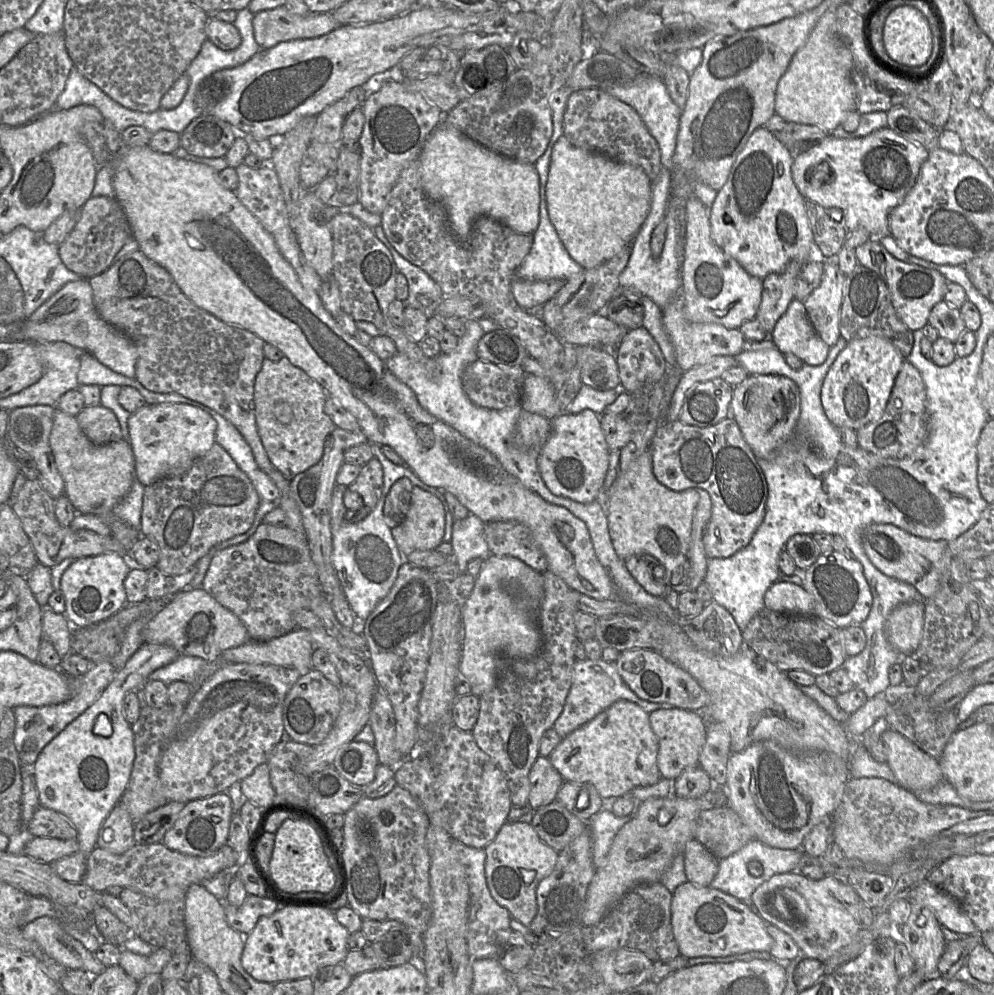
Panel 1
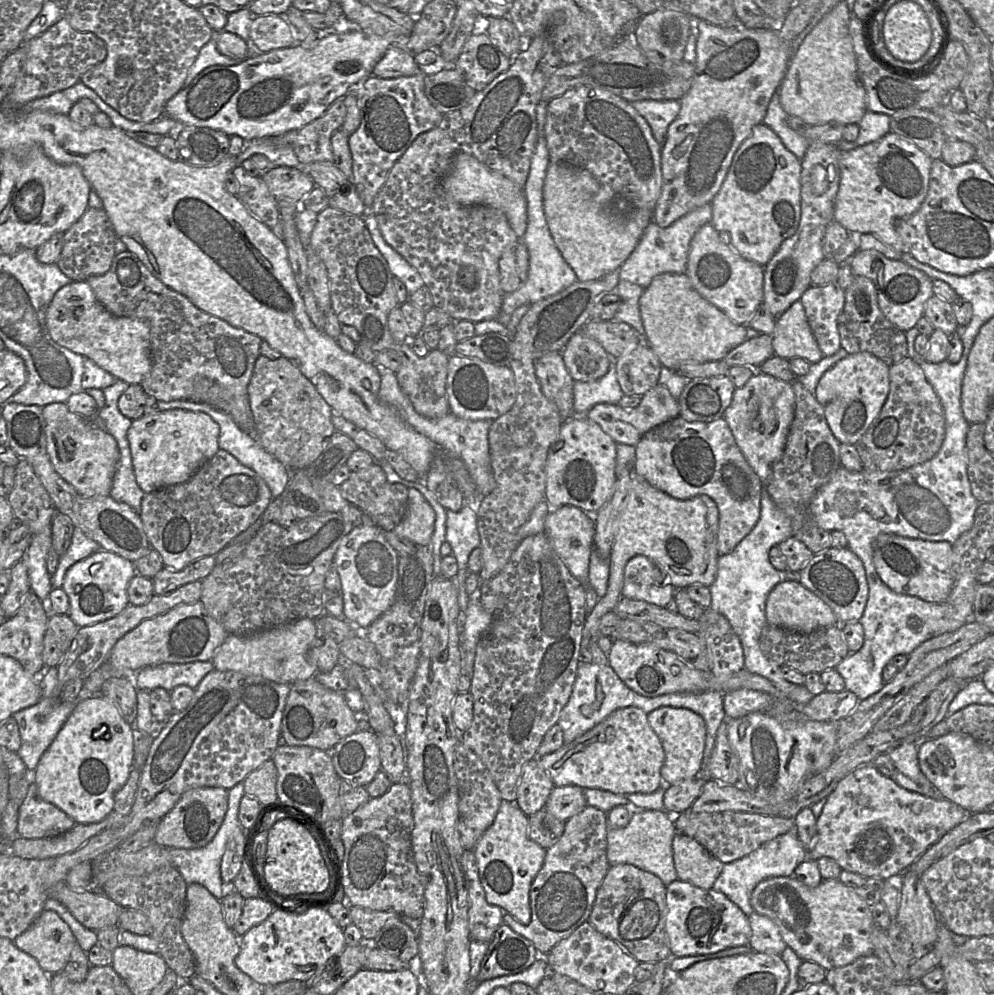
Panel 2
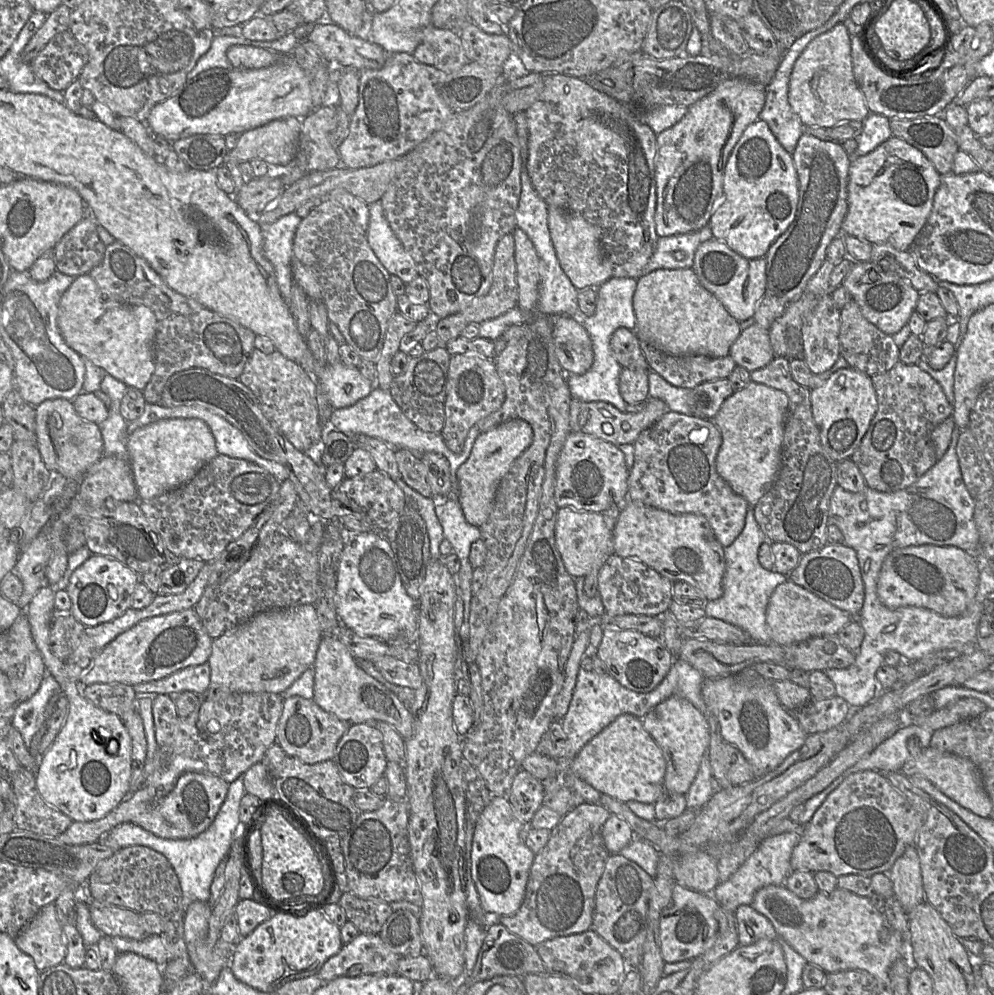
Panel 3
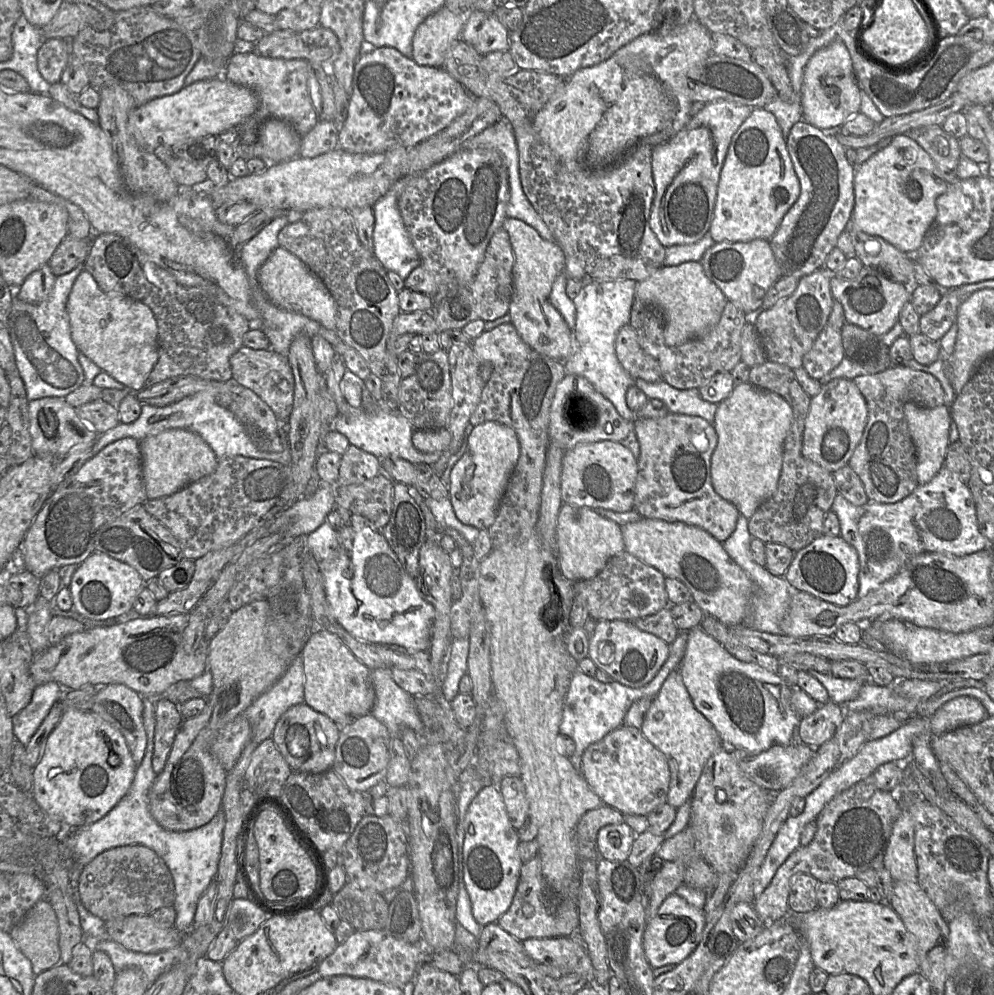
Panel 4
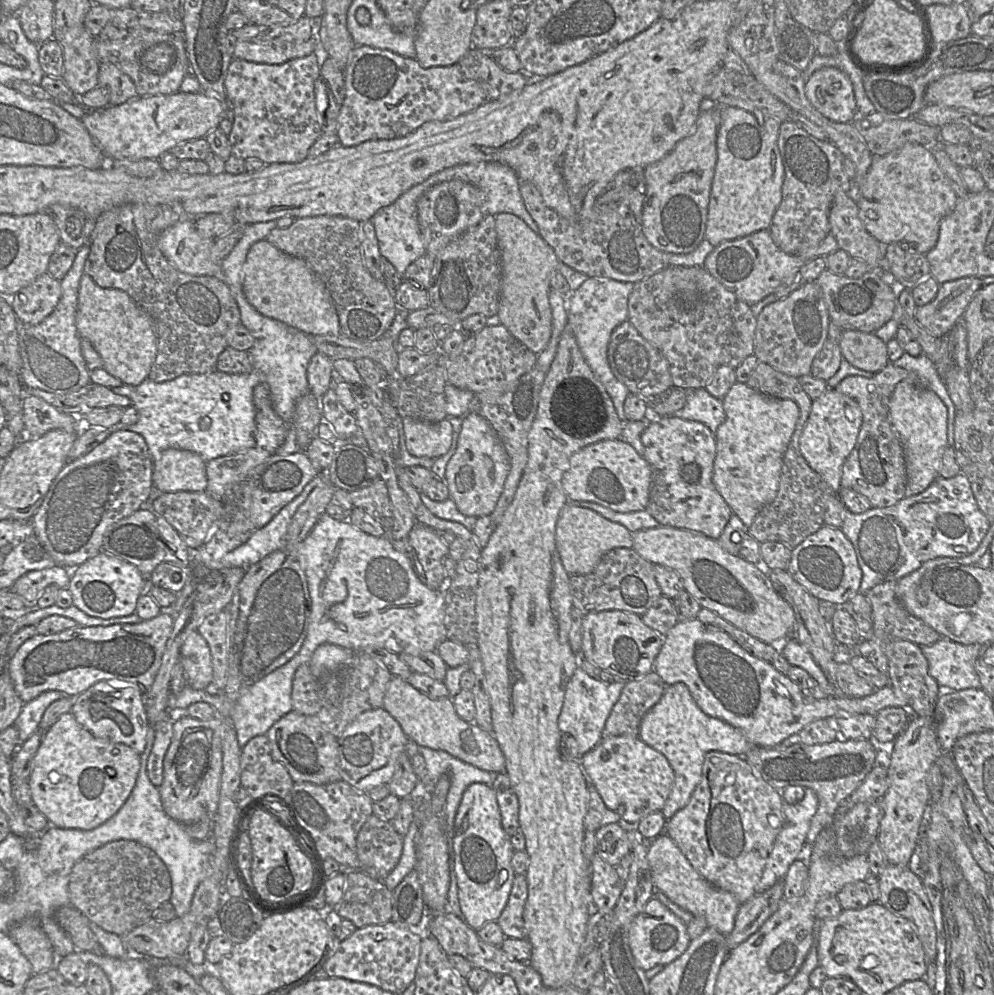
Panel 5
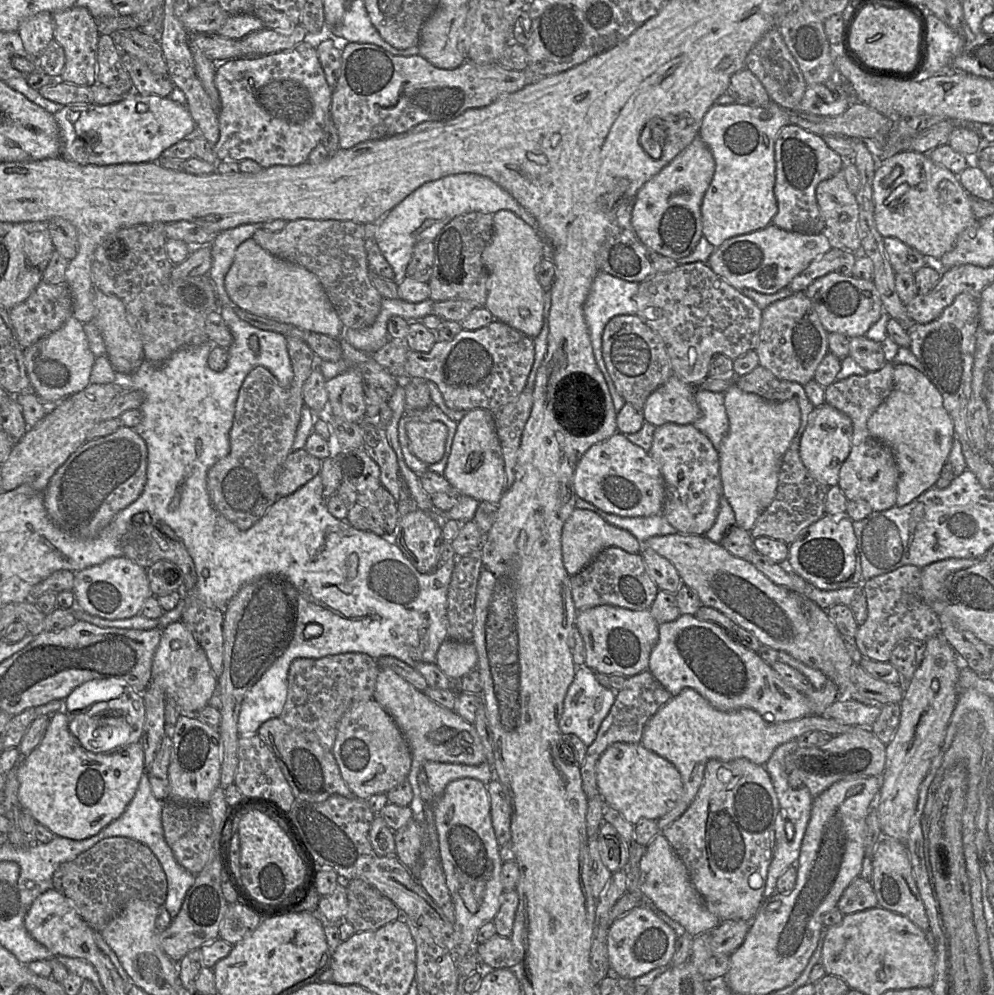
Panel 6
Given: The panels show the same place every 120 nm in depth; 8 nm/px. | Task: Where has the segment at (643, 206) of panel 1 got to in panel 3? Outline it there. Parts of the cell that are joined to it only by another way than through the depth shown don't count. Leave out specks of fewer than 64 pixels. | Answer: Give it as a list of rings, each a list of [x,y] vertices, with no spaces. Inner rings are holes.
[[[548,207],[548,227],[560,266],[578,289],[599,287],[612,278],[610,264],[604,258],[599,230],[580,214]]]

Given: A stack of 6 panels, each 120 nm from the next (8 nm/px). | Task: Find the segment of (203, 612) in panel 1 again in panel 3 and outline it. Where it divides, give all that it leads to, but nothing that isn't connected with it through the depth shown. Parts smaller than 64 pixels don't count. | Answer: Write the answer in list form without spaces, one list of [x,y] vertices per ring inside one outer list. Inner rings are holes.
[[[194,608],[147,618],[108,643],[78,682],[82,686],[115,682],[133,686],[158,680],[180,669],[208,663],[212,641]]]

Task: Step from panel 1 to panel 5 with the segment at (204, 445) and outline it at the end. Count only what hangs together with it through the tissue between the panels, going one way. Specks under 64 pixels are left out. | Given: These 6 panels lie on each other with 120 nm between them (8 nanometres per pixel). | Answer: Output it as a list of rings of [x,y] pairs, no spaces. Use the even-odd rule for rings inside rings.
[[[166,449],[153,462],[152,483],[161,493],[203,492],[208,483],[206,462],[192,451]]]

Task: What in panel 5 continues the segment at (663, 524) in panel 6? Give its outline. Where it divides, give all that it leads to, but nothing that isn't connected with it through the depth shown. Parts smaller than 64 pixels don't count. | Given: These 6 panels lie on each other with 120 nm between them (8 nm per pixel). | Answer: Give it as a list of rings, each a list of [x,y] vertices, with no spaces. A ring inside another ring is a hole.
[[[590,501],[571,502],[580,507],[591,509],[604,518],[625,526],[630,532],[657,527],[658,521],[646,510],[633,512],[617,512]]]

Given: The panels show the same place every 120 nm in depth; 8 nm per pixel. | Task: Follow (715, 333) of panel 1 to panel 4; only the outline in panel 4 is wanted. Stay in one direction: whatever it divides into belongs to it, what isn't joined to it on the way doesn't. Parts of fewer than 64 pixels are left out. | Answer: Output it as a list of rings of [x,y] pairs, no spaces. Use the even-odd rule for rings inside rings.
[[[700,261],[660,267],[646,279],[637,282],[635,300],[660,313],[665,342],[669,346],[679,346],[705,335],[719,322],[728,301],[718,286],[706,276]]]

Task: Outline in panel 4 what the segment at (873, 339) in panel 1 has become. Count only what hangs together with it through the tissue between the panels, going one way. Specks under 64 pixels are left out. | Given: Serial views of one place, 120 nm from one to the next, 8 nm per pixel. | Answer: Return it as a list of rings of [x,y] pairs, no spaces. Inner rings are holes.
[[[836,378],[822,385],[820,392],[811,397],[803,434],[803,456],[833,474],[848,464],[867,421],[866,400],[853,380]]]

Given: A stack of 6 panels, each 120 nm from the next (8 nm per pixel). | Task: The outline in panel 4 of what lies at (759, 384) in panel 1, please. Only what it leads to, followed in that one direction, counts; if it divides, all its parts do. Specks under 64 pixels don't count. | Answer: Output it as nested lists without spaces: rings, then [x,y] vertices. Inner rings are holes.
[[[749,382],[735,385],[731,394],[718,404],[713,422],[718,442],[711,457],[711,482],[714,490],[732,503],[748,520],[777,489],[783,463],[784,442],[792,418],[792,408],[782,396]]]

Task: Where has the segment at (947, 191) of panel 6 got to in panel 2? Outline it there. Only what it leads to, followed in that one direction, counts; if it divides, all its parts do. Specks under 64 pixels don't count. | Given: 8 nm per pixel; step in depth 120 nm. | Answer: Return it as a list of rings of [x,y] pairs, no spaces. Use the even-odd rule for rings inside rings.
[[[889,132],[875,142],[842,152],[838,163],[840,181],[834,202],[834,221],[847,232],[873,234],[896,252],[903,253],[904,245],[895,230],[895,221],[912,215],[922,205],[928,192],[932,159],[912,142]]]

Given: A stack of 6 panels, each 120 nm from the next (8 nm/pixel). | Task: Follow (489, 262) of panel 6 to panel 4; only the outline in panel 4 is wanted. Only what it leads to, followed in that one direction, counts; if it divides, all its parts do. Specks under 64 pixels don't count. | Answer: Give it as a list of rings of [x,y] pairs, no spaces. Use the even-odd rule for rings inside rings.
[[[506,217],[502,228],[509,236],[514,254],[512,297],[508,310],[510,323],[532,350],[564,362],[574,352],[574,334],[551,304],[549,296],[554,280],[564,273],[565,254],[558,243],[543,239],[534,228],[519,219]]]

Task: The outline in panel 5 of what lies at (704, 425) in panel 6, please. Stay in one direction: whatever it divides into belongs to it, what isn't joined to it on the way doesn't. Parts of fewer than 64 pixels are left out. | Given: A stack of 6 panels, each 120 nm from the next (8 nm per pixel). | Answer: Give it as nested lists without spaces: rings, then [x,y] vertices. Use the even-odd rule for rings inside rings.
[[[705,388],[689,391],[686,404],[675,415],[685,420],[701,422],[714,434],[726,418],[722,399],[712,396]]]

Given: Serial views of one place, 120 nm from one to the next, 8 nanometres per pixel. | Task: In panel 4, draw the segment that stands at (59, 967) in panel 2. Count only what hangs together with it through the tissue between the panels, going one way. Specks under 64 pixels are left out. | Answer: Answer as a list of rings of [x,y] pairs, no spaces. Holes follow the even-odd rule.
[[[47,900],[38,901],[9,934],[16,947],[30,960],[35,976],[62,964],[58,921]]]

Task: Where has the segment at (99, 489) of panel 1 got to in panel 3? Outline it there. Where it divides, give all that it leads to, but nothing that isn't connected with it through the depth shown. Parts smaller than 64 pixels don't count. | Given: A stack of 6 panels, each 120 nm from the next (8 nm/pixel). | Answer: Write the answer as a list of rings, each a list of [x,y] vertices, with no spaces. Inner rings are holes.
[[[48,399],[35,407],[37,447],[46,467],[68,479],[82,481],[87,470],[103,456],[103,439],[96,423],[82,419],[70,400]]]

